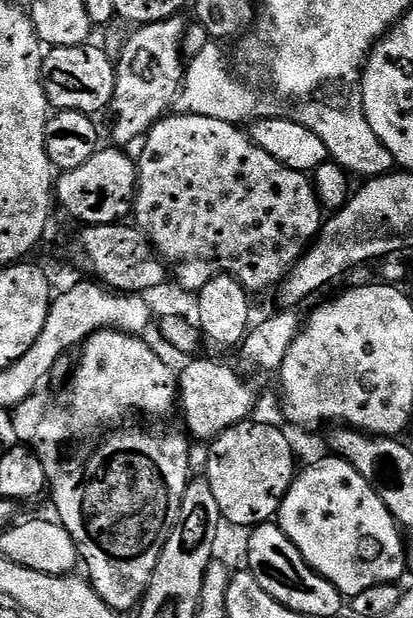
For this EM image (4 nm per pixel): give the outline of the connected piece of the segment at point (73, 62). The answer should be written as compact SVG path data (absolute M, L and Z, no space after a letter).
M77 44L71 48L50 48L42 62L42 85L51 109L63 112L105 113L114 93L115 61L101 47Z

